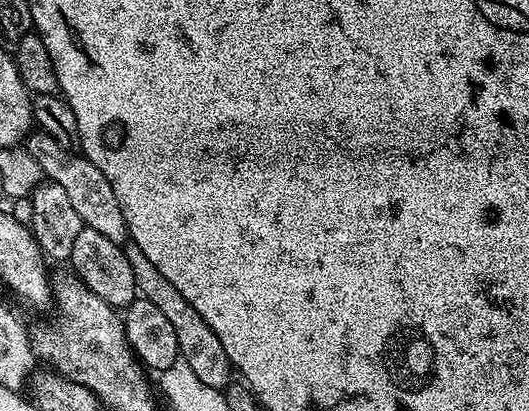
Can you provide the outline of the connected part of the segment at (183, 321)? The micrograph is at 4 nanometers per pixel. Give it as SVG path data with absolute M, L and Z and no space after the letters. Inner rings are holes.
M125 244L123 251L130 259L130 267L134 267L137 294L143 300L154 303L154 307L158 307L158 311L166 315L170 327L174 327L174 335L178 335L178 347L182 360L190 363L194 375L198 375L198 379L202 379L206 387L214 387L221 391L227 389L234 381L230 355L226 355L222 342L218 340L218 335L214 335L214 331L210 331L206 319L202 319L202 315L198 315L198 311L194 311L194 307L190 307L186 299L182 299L182 291L178 291L174 283L170 283L170 279L166 279L166 275L162 275L162 271L158 271L158 267L154 267L154 263L146 259L146 255L142 255L137 245Z

